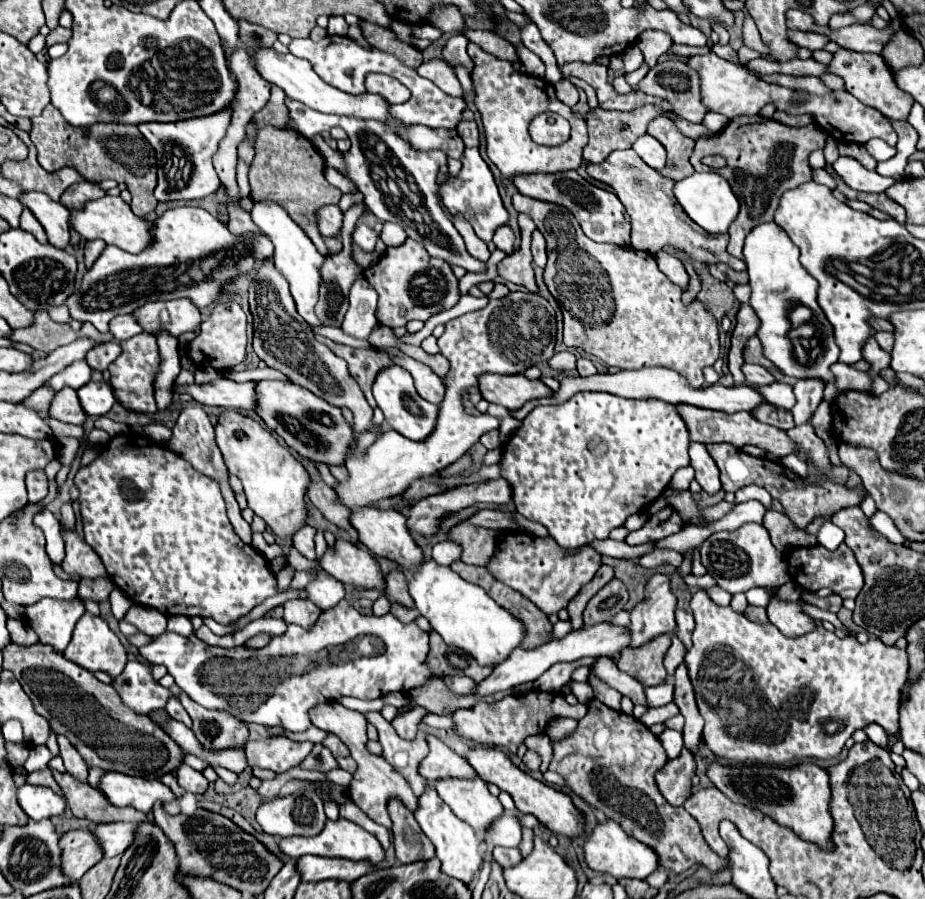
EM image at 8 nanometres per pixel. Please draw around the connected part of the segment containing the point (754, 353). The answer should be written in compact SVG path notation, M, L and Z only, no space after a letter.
M751 337L751 339L747 341L743 359L745 359L745 363L757 363L757 365L763 365L765 369L771 367L771 361L767 361L767 359L763 357L763 353L761 353L761 343L759 343L757 337Z

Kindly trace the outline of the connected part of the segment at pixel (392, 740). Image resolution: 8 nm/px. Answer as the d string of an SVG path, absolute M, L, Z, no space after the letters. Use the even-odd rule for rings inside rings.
M367 711L365 719L367 723L375 725L375 729L379 731L379 743L383 747L383 757L407 779L413 793L421 797L421 793L425 793L425 789L429 787L429 781L425 781L425 777L417 773L417 765L427 755L425 735L419 733L417 739L405 741L397 735L393 725L385 721L377 711Z

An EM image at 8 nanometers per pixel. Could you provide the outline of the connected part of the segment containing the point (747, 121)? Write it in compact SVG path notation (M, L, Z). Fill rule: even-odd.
M755 115L755 117L735 117L717 137L699 139L695 143L691 155L691 165L695 167L695 171L707 169L701 163L705 155L723 155L727 159L727 167L719 169L719 173L729 181L733 193L741 203L741 211L733 221L733 225L729 227L731 239L727 251L733 257L743 259L743 241L753 227L757 227L759 223L773 221L773 213L785 189L793 189L797 185L803 185L805 181L811 181L809 153L825 147L825 139L827 133L819 129L815 123L797 129Z

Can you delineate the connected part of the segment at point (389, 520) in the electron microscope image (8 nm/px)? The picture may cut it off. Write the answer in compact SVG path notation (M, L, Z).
M365 507L365 509L351 513L351 525L353 525L353 529L357 529L359 543L363 543L371 553L385 557L385 559L391 559L405 569L415 569L421 565L423 553L417 547L417 543L413 541L413 537L409 535L407 519L403 513L397 513L393 509L383 511L379 507Z

